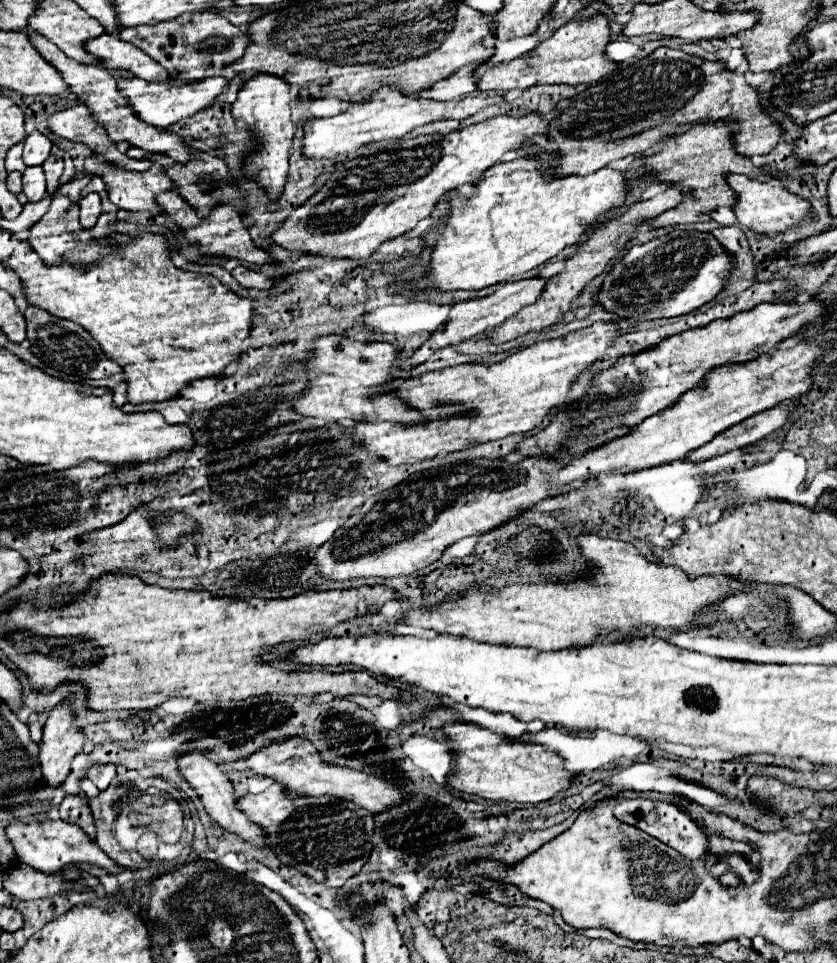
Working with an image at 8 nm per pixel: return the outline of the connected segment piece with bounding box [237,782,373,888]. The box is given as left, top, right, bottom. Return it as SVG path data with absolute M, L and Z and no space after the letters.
M273 782L261 794L245 794L237 800L237 808L267 836L267 846L275 856L295 870L315 878L315 882L325 882L327 886L343 886L343 882L357 874L367 856L371 854L369 840L373 836L373 814L365 808L333 798L309 798L309 796L287 796L285 788Z

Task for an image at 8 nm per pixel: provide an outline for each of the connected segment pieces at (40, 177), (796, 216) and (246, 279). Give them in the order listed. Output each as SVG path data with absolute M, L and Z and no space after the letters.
M33 166L23 172L23 194L29 202L39 202L45 196L45 172L41 166Z
M727 174L727 184L737 192L737 206L733 208L733 212L739 218L739 224L749 228L751 232L757 234L765 234L765 236L777 236L789 228L799 226L801 222L813 218L813 208L809 204L809 200L791 194L789 190L785 190L779 184L771 184L771 182L757 182L753 178L741 176L741 174Z
M237 266L235 270L231 270L231 276L245 288L259 288L259 290L271 288L271 280L267 276L257 274L255 270L251 270L247 266Z

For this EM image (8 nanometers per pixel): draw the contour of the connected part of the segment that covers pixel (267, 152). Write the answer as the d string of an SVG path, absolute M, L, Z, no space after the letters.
M255 74L245 80L237 92L237 100L231 104L231 114L237 120L247 122L253 134L259 138L259 152L253 154L245 164L245 174L259 182L259 186L267 188L271 198L277 198L283 190L287 178L287 158L291 150L293 138L293 118L291 118L291 96L289 84L273 74Z

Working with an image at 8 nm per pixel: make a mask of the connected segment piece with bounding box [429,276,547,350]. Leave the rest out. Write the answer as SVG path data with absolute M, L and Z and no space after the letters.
M533 276L533 278L525 278L525 280L505 282L491 296L453 304L445 324L441 328L437 328L437 332L433 332L437 336L437 342L431 344L429 350L433 350L433 346L435 346L435 350L439 350L439 348L449 346L449 344L459 344L459 342L463 342L467 338L473 338L475 334L481 334L487 328L495 328L495 326L503 324L507 318L517 314L521 308L525 308L529 304L535 304L541 298L541 294L543 294L545 284L547 284L547 278L543 278L543 276Z

